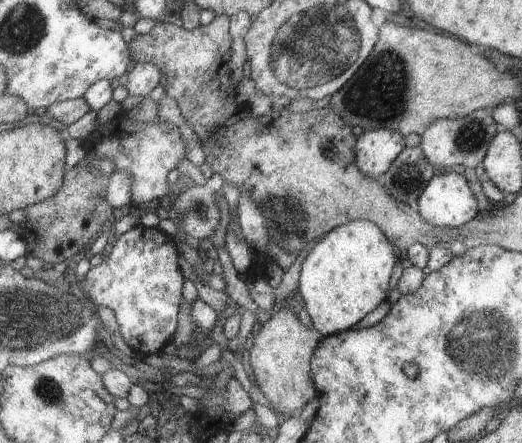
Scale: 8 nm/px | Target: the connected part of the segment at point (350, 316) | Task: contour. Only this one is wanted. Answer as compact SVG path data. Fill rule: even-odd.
M349 221L349 223L333 229L333 233L325 235L319 241L319 245L315 245L311 255L305 257L301 285L297 289L301 293L301 297L305 299L305 307L315 325L315 331L325 335L325 339L347 333L363 317L367 317L371 311L375 311L381 303L387 303L391 297L391 279L393 279L395 265L397 265L397 257L395 257L393 243L387 239L385 231L381 231L381 227L377 227L371 221Z

